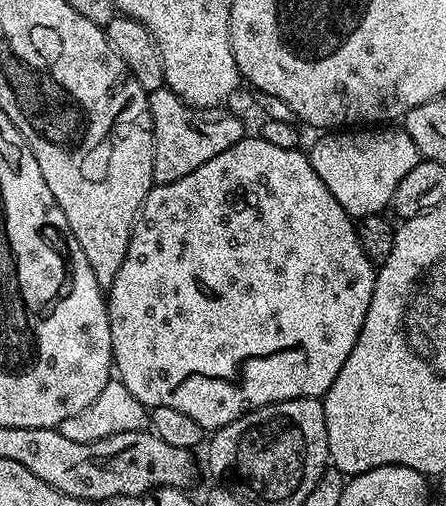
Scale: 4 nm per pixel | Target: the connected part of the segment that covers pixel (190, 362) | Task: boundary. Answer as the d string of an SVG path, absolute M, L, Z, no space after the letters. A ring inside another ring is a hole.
M262 135L244 136L243 140L238 141L233 147L229 147L229 151L221 151L221 155L213 155L213 159L209 159L209 163L201 163L201 167L197 167L197 171L185 175L185 179L156 184L149 191L143 206L140 207L139 217L135 220L135 230L131 232L129 247L125 251L125 263L121 263L121 271L117 271L117 279L113 279L113 283L109 286L109 292L106 294L114 372L117 374L118 380L122 381L125 387L129 387L129 391L133 391L133 395L143 405L151 409L173 407L175 410L189 415L192 419L197 419L197 423L201 423L204 431L214 431L225 427L246 413L251 413L255 409L272 405L278 401L288 401L298 397L322 398L323 394L329 391L333 379L337 379L341 367L345 367L345 359L349 359L349 351L353 351L353 347L357 343L359 332L365 323L365 315L369 311L369 303L373 299L376 272L376 266L367 258L361 247L356 222L341 207L341 203L337 203L337 199L333 199L329 187L325 187L325 183L321 183L321 175L317 175L317 171L313 171L310 156L299 149L273 147L273 143L266 141Z

